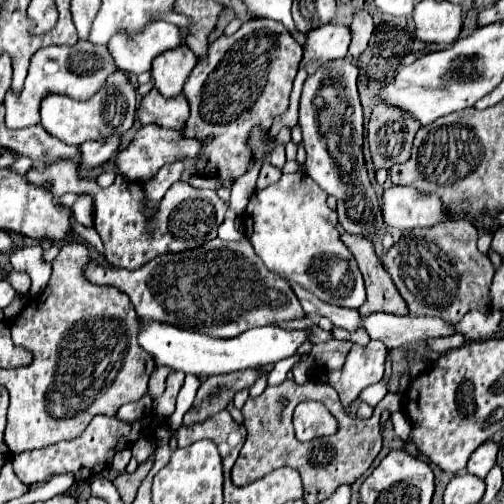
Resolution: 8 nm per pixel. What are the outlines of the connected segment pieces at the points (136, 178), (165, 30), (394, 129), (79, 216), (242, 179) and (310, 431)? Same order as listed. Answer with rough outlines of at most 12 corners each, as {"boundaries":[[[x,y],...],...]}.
{"boundaries":[[[141,126],[111,162],[143,184],[161,166],[197,156],[201,144]],[[151,22],[131,36],[117,32],[107,48],[117,70],[141,74],[181,44],[177,26]],[[375,106],[367,134],[375,170],[407,162],[421,124]],[[79,196],[71,206],[85,228],[93,226],[93,200]],[[265,158],[233,182],[229,207],[244,213]],[[319,402],[295,408],[297,440],[333,434],[333,416]]]}

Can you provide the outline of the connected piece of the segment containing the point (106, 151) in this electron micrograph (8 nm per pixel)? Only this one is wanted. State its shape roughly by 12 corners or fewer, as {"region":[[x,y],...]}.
{"region":[[121,136],[83,142],[81,166],[103,166],[119,148]]}

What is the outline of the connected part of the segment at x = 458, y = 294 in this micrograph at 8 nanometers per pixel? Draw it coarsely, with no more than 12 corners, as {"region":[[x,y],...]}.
{"region":[[467,220],[407,230],[381,258],[411,316],[489,308]]}

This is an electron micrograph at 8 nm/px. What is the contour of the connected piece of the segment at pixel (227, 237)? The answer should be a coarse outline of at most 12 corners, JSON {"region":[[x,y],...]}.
{"region":[[226,218],[218,228],[224,241],[238,241],[244,234],[233,219]]}

